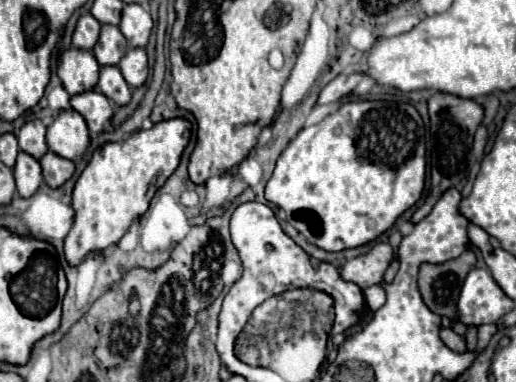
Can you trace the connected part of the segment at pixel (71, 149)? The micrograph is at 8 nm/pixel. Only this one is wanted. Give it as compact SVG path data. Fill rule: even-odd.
M65 110L55 116L47 128L47 146L61 158L75 160L89 148L89 128L83 116L75 110Z

